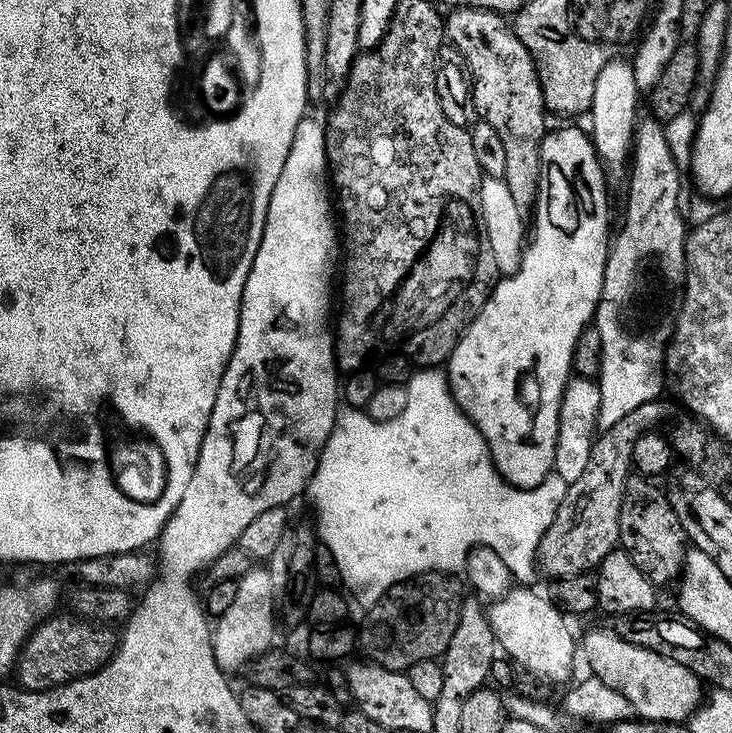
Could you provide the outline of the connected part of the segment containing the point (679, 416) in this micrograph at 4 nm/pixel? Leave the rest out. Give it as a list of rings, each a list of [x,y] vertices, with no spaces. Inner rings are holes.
[[[657,398],[650,402],[642,402],[642,406],[630,410],[630,414],[626,414],[626,418],[621,418],[619,422],[614,422],[614,426],[603,429],[597,435],[586,470],[582,470],[581,476],[574,478],[574,482],[568,486],[566,494],[558,506],[558,514],[554,514],[554,522],[548,525],[546,534],[540,543],[538,568],[543,575],[545,572],[548,578],[557,578],[591,573],[593,570],[599,569],[600,563],[606,558],[606,554],[617,551],[620,543],[618,514],[622,514],[622,494],[626,490],[626,482],[633,471],[634,442],[638,442],[638,438],[643,432],[666,433],[668,439],[672,442],[673,449],[679,455],[681,452],[692,463],[689,465],[700,466],[696,464],[703,462],[704,447],[708,444],[710,432],[708,425],[703,420],[698,419],[697,416],[692,415],[691,412],[681,410],[675,399],[664,399]]]

